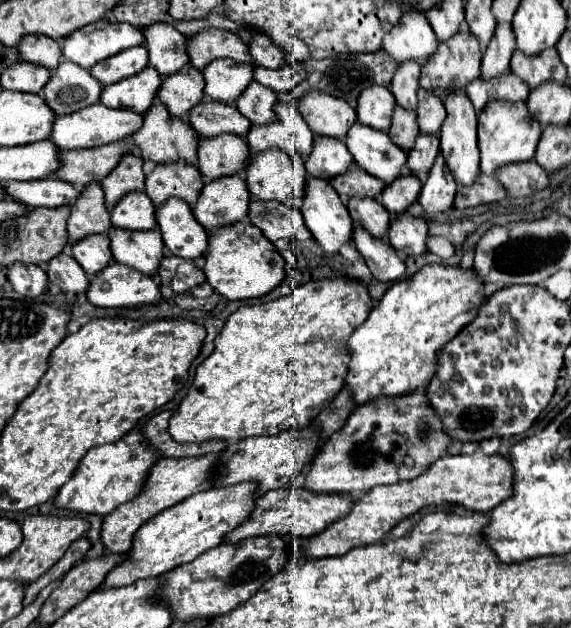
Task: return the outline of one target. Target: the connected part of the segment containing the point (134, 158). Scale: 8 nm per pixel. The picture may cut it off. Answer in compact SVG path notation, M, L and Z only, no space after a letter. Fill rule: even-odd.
M124 155L120 163L114 167L112 173L106 175L102 181L102 187L106 191L106 205L108 209L114 209L114 205L130 191L142 191L144 189L144 171L142 171L142 157L138 155Z

